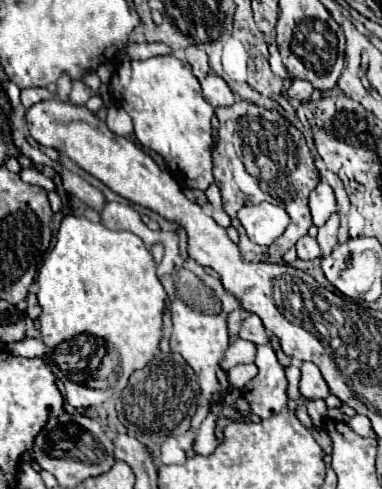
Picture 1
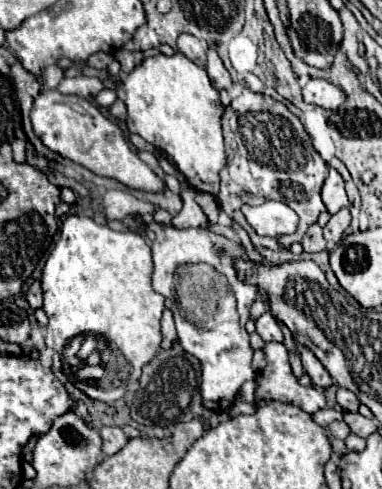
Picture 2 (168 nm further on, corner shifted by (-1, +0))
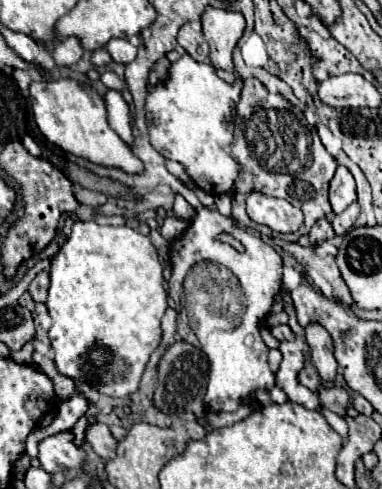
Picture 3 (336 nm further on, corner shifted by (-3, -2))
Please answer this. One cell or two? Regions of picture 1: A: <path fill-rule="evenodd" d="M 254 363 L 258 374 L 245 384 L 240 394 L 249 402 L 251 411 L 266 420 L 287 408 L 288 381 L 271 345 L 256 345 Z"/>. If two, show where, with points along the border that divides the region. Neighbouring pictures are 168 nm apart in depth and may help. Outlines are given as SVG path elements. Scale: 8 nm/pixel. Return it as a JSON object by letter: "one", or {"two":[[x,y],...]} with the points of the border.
{"A":"one"}

